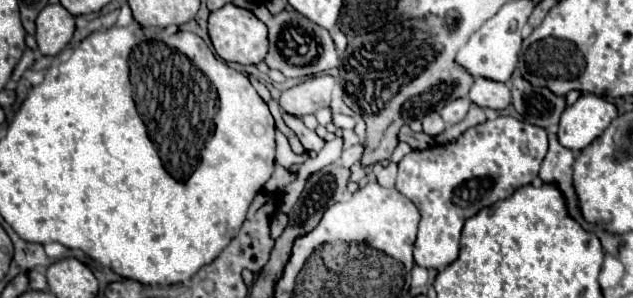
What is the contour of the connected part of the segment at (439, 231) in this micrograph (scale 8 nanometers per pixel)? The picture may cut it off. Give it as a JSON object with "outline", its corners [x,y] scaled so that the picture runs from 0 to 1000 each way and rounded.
{"outline":[[[785,386],[738,433],[716,480],[687,487],[671,507],[649,507],[630,540],[627,641],[637,648],[665,715],[656,809],[656,883],[671,903],[703,903],[725,856],[731,748],[782,674],[801,668],[826,621],[836,621],[864,513],[864,446],[848,419]]]}

